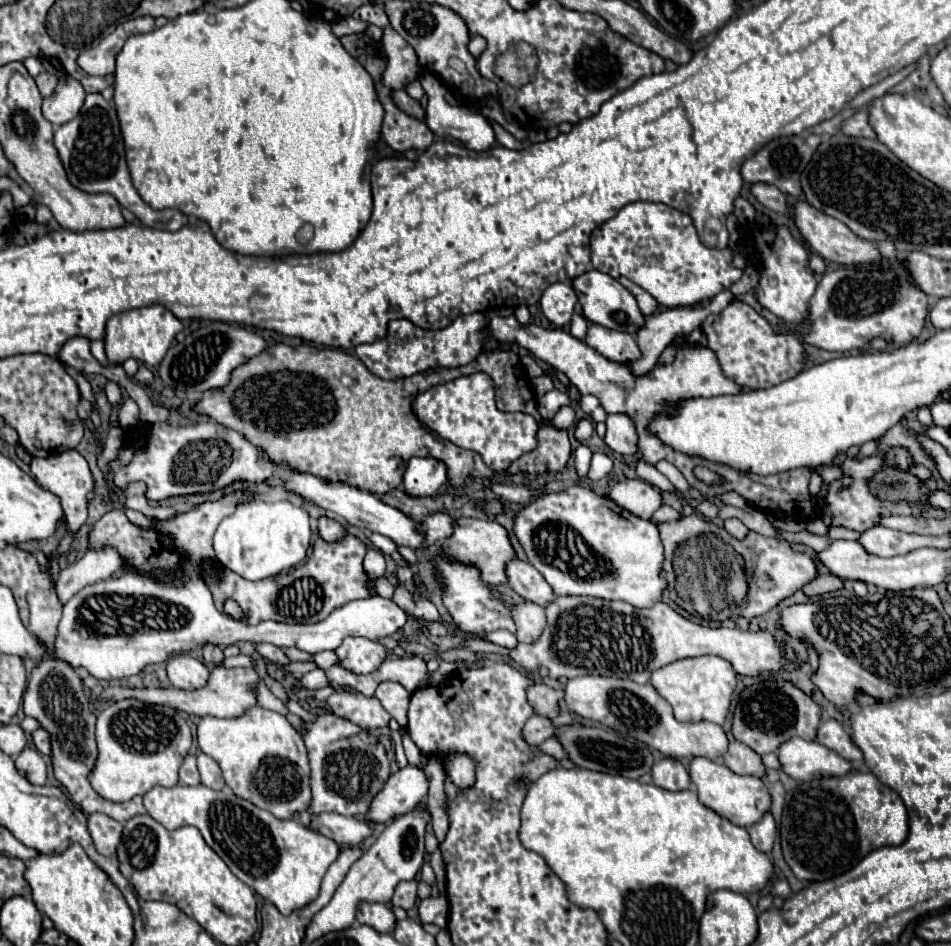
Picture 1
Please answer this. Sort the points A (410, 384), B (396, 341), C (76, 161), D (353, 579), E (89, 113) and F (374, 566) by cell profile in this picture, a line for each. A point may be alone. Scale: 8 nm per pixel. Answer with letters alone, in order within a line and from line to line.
A
B
C E
D
F

